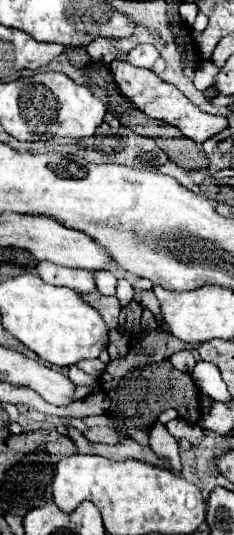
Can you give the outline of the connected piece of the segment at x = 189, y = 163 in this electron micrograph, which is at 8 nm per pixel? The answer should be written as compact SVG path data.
M186 137L166 139L166 141L168 141L166 155L170 157L172 163L176 163L184 169L204 169L204 167L208 167L208 159L206 159L204 151L198 149L198 145L194 145L194 141L190 141Z

